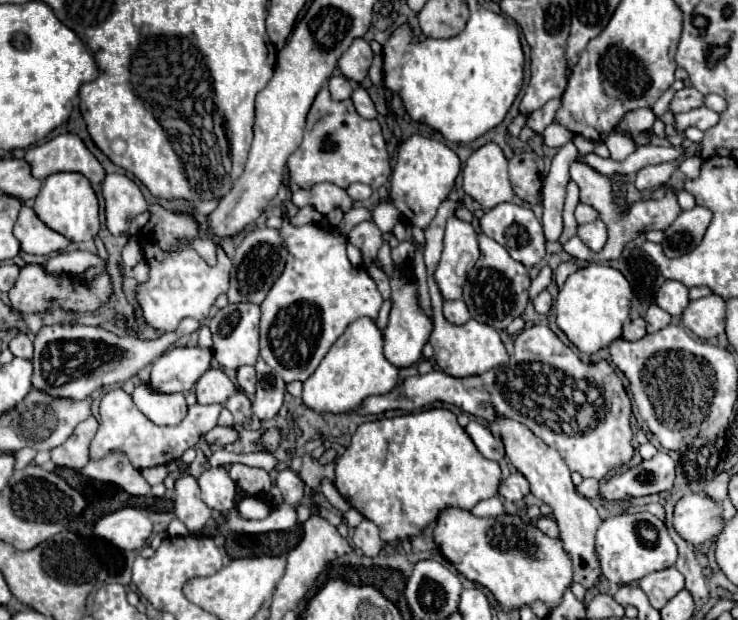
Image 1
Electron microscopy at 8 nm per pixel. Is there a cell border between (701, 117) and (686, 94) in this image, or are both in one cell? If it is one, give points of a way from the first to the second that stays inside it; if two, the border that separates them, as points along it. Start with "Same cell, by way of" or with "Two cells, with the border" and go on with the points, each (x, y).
Two cells, with the border (675, 115), (686, 113), (690, 110), (701, 108), (705, 105)

